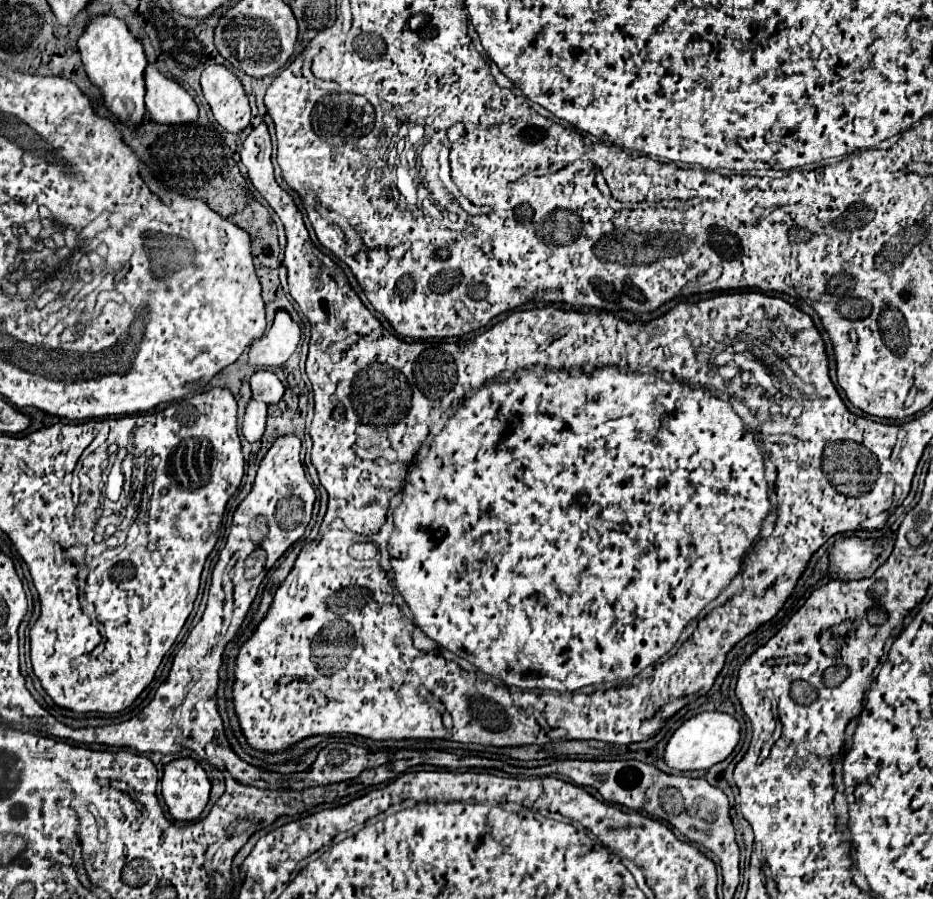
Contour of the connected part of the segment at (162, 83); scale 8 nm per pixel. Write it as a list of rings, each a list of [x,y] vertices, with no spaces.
[[[146,67],[146,109],[156,123],[178,125],[198,119],[198,105],[176,81],[166,79],[156,67]]]

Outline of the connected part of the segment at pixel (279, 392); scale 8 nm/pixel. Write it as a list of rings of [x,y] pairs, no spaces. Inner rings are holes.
[[[256,371],[250,379],[252,399],[266,405],[276,405],[284,395],[284,385],[272,371]]]

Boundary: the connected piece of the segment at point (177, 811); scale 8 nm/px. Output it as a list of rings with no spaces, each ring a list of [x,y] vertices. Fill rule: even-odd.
[[[186,757],[166,765],[162,797],[176,821],[198,819],[210,797],[210,781],[202,765]]]

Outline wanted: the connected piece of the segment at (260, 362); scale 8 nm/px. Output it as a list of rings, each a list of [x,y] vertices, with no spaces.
[[[278,311],[270,331],[250,347],[248,361],[256,367],[278,367],[294,351],[300,341],[300,327],[286,311]]]

